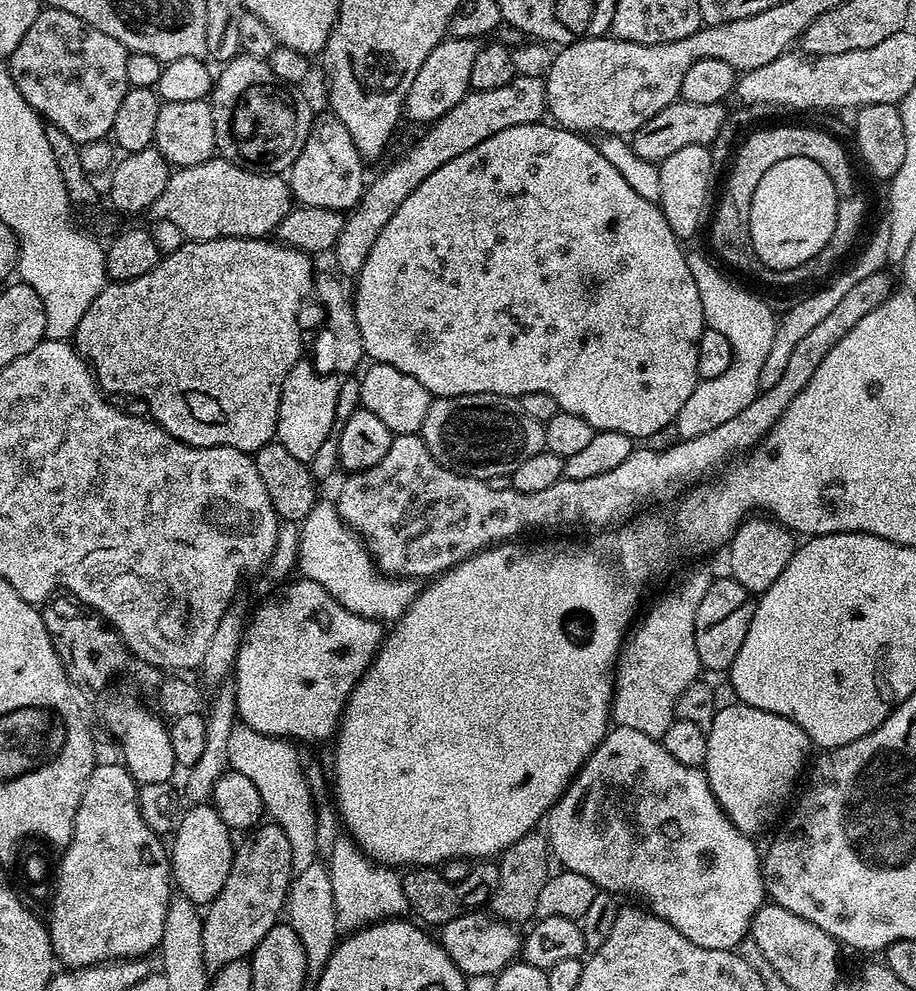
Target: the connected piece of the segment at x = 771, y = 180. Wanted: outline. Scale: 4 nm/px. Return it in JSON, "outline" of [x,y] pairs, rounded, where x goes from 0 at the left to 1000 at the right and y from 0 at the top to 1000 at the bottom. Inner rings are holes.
{"outline":[[[857,159],[832,179],[819,205],[818,234],[825,261],[835,271],[862,272],[884,263],[910,236],[915,199],[906,176],[882,159]]]}

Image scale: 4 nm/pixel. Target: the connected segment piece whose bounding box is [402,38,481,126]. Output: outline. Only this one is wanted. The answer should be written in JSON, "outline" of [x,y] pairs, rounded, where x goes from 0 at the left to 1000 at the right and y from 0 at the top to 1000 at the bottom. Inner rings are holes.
{"outline":[[[486,38],[474,50],[469,50],[469,59],[461,63],[461,71],[452,75],[452,83],[441,96],[440,116],[455,121],[459,127],[466,127],[473,121],[483,119],[487,111],[500,107],[504,99],[513,91],[513,70],[517,67],[517,59],[525,45],[517,40],[496,40]]]}

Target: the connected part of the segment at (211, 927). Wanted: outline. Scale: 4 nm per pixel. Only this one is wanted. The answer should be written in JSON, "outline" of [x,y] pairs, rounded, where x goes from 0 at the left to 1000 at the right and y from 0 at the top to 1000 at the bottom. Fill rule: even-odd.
{"outline":[[[296,829],[283,832],[273,843],[270,843],[263,853],[254,859],[251,881],[242,898],[235,907],[226,913],[221,930],[221,957],[222,969],[228,982],[235,983],[242,975],[251,971],[270,968],[274,961],[281,957],[282,951],[305,929],[305,920],[309,919],[316,901],[316,895],[320,887],[319,878],[319,855],[316,847],[306,835]]]}

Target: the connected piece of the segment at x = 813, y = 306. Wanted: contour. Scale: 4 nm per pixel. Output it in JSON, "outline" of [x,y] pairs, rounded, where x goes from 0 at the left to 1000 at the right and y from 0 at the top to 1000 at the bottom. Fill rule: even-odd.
{"outline":[[[961,224],[961,227],[956,230],[956,235],[952,238],[952,243],[944,248],[939,263],[927,274],[919,275],[914,283],[908,283],[901,291],[893,292],[888,299],[871,304],[857,319],[853,318],[850,320],[847,336],[845,337],[845,346],[841,348],[841,357],[836,357],[836,365],[832,365],[831,393],[845,390],[845,385],[849,385],[849,381],[854,381],[854,377],[862,365],[862,356],[866,355],[867,349],[871,349],[871,345],[876,345],[876,341],[880,341],[880,337],[884,337],[884,333],[889,333],[889,329],[893,329],[893,325],[897,325],[897,321],[902,321],[902,317],[906,317],[906,313],[910,313],[910,308],[918,303],[919,297],[924,297],[924,293],[928,293],[928,289],[932,289],[932,285],[937,285],[945,276],[952,276],[964,271],[969,266],[967,248],[971,244],[972,232],[968,225]]]}

